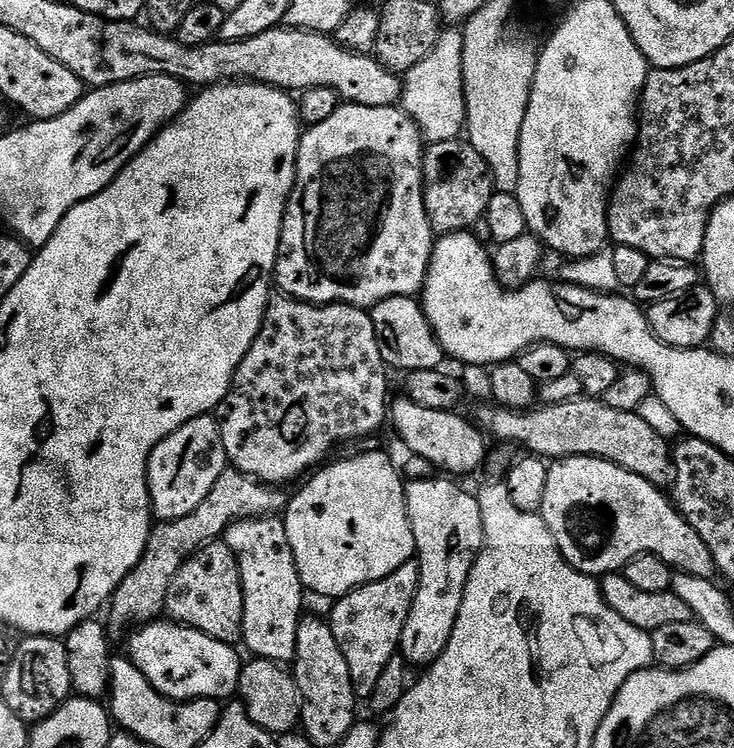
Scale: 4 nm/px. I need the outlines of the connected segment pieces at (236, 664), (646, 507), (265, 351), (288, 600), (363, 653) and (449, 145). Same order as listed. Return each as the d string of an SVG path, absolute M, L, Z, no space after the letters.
M168 618L153 620L137 627L128 640L132 664L166 698L171 700L227 701L237 695L242 659L233 645L215 640L197 628L188 628Z
M566 456L548 469L546 498L542 498L539 513L544 517L546 526L550 526L550 534L554 534L560 553L572 567L588 576L603 578L610 572L620 572L636 556L653 552L673 570L688 575L715 577L716 563L710 554L710 546L706 546L700 535L686 523L671 499L660 492L663 491L657 485L646 482L646 478L611 464L609 460L599 460L597 456Z
M273 295L269 299L262 326L258 330L258 338L254 338L254 346L250 346L250 350L246 350L246 358L242 358L242 362L237 366L226 398L214 413L216 420L220 423L222 446L226 446L229 465L256 480L261 480L263 484L292 480L295 476L302 475L307 468L313 467L312 469L315 469L321 463L319 460L331 448L336 448L339 444L346 443L347 440L354 439L353 441L355 441L357 438L371 437L376 434L372 432L378 431L383 424L386 424L390 416L388 375L390 375L390 369L384 363L382 350L378 350L378 338L374 334L374 322L365 309L355 308L349 304L311 304L305 300L295 300L293 296Z
M252 516L248 520L233 520L222 537L223 543L230 546L240 567L244 617L242 618L242 644L252 651L253 657L273 660L276 664L291 665L296 659L296 639L302 619L306 589L300 580L294 550L290 550L290 538L286 538L283 519L276 516Z
M413 558L398 566L394 574L386 574L386 578L378 582L355 588L333 603L336 605L330 615L332 633L334 638L338 638L338 646L342 646L346 666L350 666L350 678L354 682L357 697L371 697L386 662L400 652L402 630L406 626L410 606L418 594L419 581L420 561Z
M467 139L428 144L424 149L424 201L433 233L466 232L484 219L494 191L490 166Z

